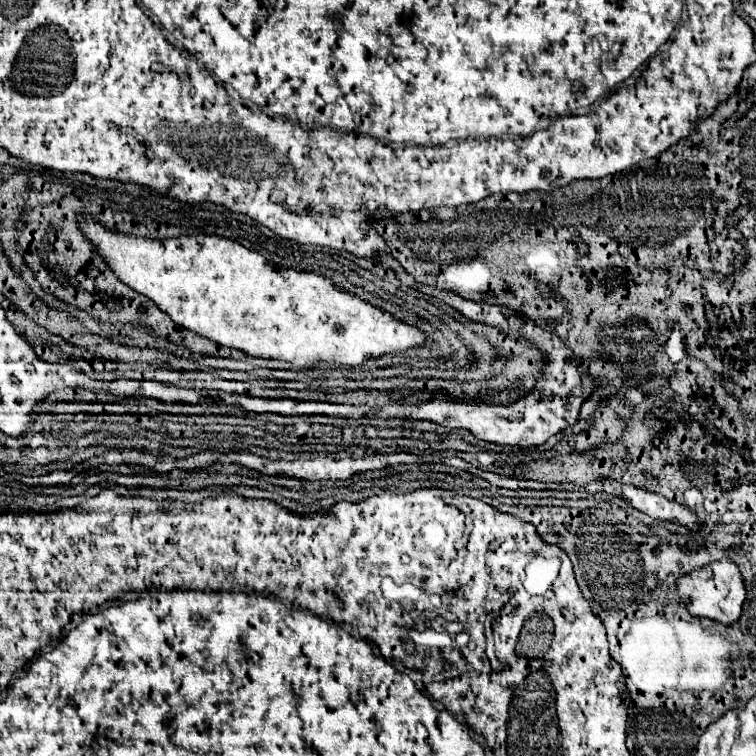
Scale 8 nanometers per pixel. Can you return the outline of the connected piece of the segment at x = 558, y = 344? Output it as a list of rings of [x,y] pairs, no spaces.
[[[524,321],[526,337],[534,339],[542,351],[548,353],[548,365],[544,367],[544,375],[538,381],[536,391],[526,397],[510,403],[510,405],[494,405],[494,403],[478,403],[478,401],[454,401],[444,393],[436,393],[432,401],[420,405],[404,405],[400,407],[400,419],[416,421],[432,421],[450,429],[466,429],[476,439],[486,443],[496,443],[506,449],[536,449],[542,447],[552,435],[572,427],[578,423],[580,405],[596,391],[600,385],[598,377],[582,375],[578,369],[578,357],[572,353],[564,339],[556,333],[546,333],[534,327],[532,321]]]

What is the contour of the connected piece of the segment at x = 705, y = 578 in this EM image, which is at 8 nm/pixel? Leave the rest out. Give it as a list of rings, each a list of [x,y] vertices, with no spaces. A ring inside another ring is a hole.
[[[730,559],[710,563],[708,567],[702,567],[698,571],[692,571],[690,575],[680,577],[678,593],[692,617],[708,617],[724,625],[732,625],[734,621],[740,619],[742,603],[746,601],[746,589],[744,589],[742,575]]]

